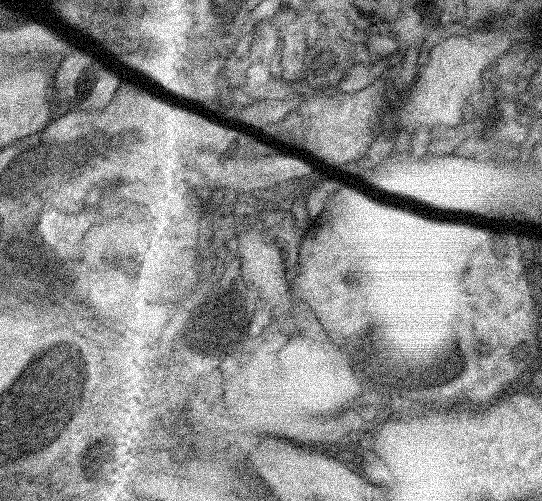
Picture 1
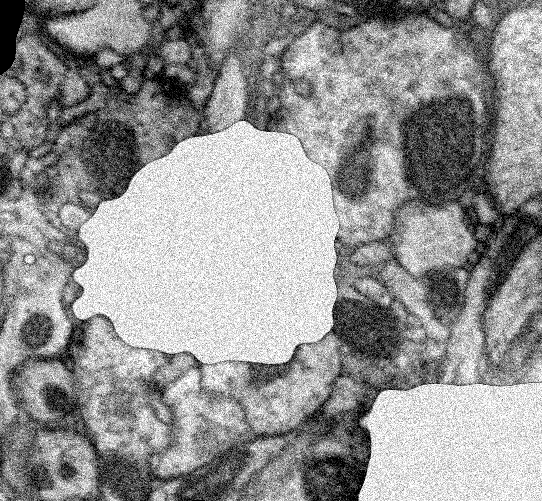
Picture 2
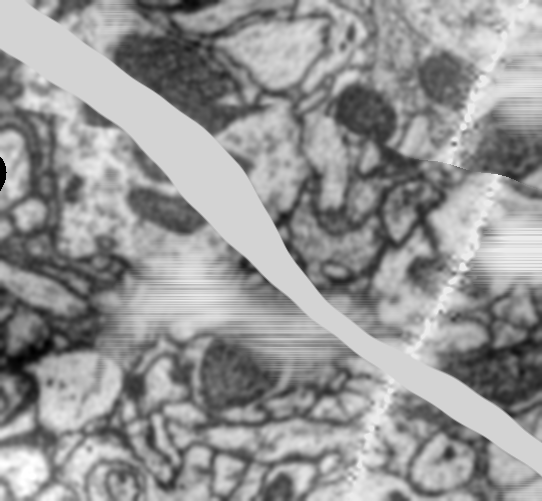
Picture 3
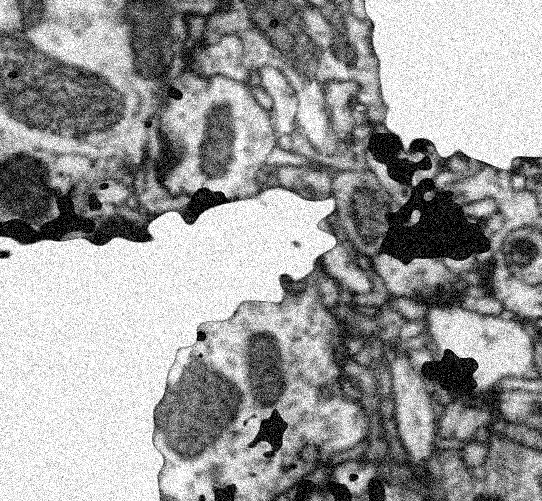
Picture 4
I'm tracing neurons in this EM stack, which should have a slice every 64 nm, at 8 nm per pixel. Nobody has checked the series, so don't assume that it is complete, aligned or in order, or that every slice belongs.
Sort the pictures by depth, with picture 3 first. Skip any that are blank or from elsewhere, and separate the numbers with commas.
3, 4, 1, 2

